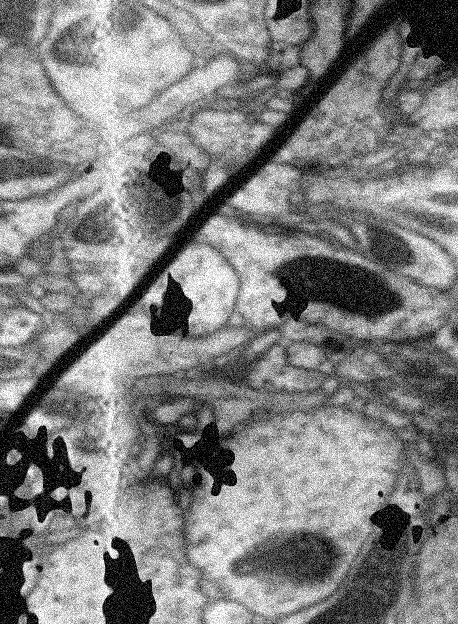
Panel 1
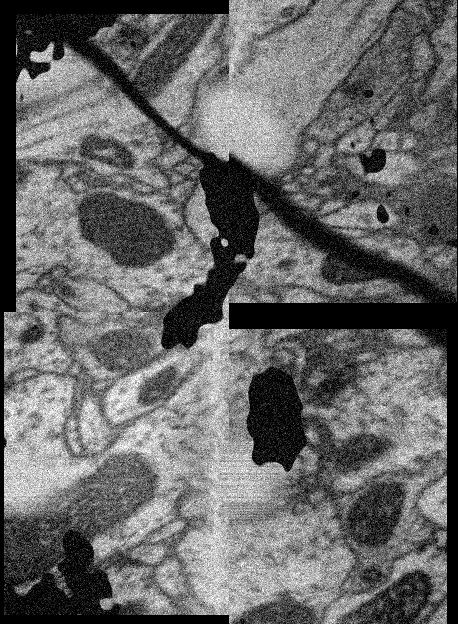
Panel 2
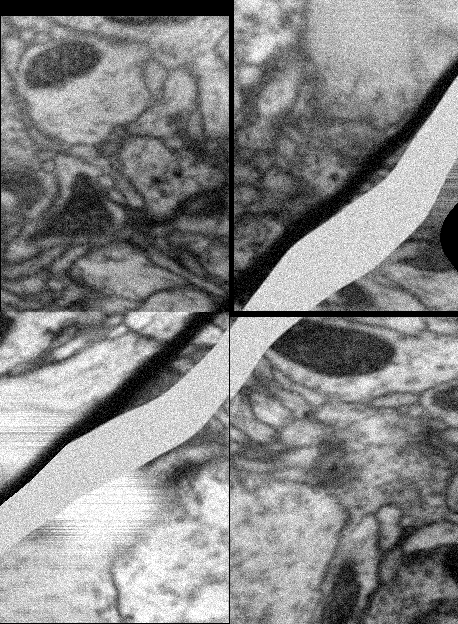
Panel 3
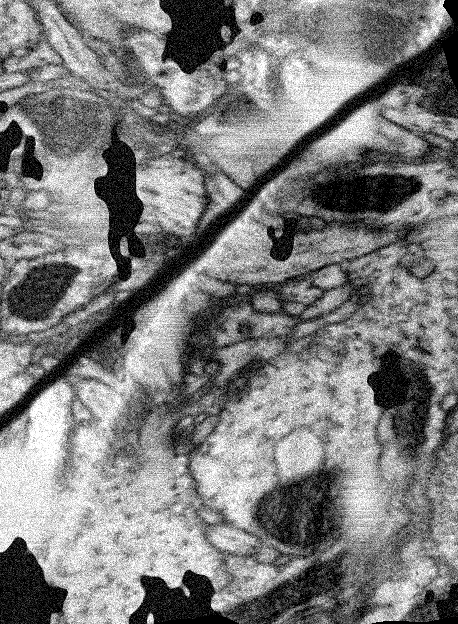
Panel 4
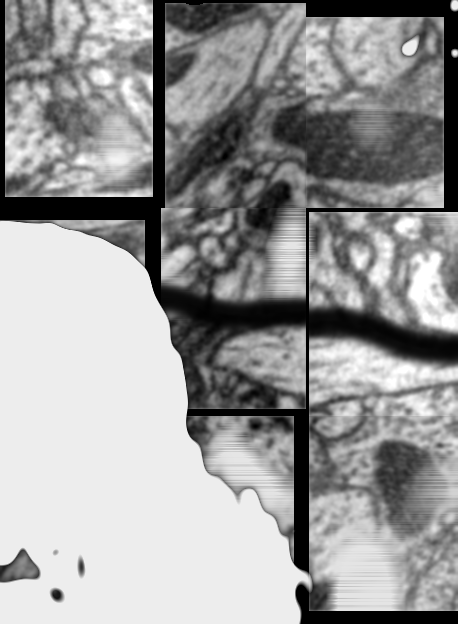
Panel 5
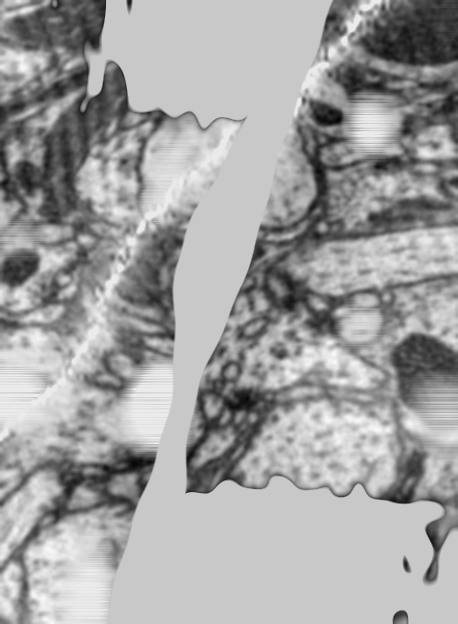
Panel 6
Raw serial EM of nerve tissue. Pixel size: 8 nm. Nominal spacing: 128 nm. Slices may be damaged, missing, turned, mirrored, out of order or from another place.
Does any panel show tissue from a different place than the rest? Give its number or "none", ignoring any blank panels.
none

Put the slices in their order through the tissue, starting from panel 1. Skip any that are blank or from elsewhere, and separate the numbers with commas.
1, 3, 4, 5, 6, 2

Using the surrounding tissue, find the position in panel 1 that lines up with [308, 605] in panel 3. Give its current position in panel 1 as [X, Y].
[353, 539]

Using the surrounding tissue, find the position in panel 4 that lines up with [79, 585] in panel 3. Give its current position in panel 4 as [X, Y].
[169, 492]

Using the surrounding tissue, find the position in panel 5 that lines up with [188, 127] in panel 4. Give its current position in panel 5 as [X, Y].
[213, 241]

